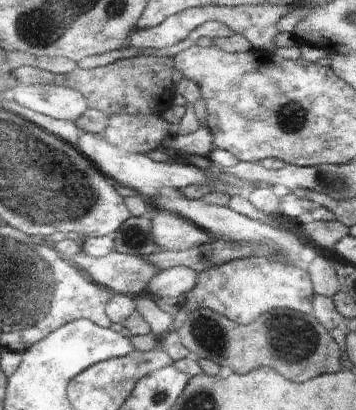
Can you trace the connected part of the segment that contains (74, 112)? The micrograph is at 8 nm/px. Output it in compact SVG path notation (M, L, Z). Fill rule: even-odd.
M31 86L31 110L59 120L75 122L87 108L85 98L65 86Z

